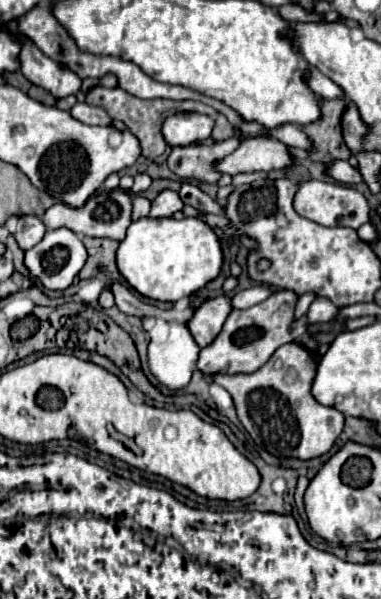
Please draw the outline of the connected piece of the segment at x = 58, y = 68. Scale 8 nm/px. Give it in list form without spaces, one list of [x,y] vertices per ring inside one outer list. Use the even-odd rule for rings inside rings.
[[[29,44],[21,52],[21,72],[35,86],[43,86],[57,100],[65,100],[65,90],[79,90],[81,78],[69,68],[49,60],[35,44]]]

